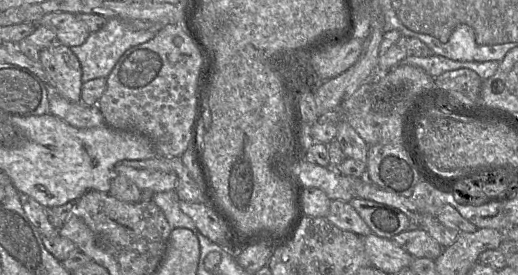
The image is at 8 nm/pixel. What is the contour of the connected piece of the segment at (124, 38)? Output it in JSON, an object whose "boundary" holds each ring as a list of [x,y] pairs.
{"boundary":[[[112,18],[97,32],[90,33],[80,46],[71,47],[82,68],[82,84],[97,78],[107,78],[118,60],[130,48],[152,40],[164,26],[156,24],[150,30],[131,30],[120,18]]]}

